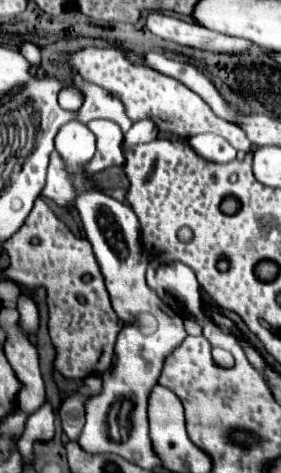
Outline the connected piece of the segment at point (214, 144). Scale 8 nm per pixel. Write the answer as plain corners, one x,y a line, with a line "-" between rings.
209,133
191,137
189,145
193,147
193,151
199,157
205,157
207,161
215,161
215,163
229,163
237,155
237,151
229,145
227,139
217,137
217,135
209,135

